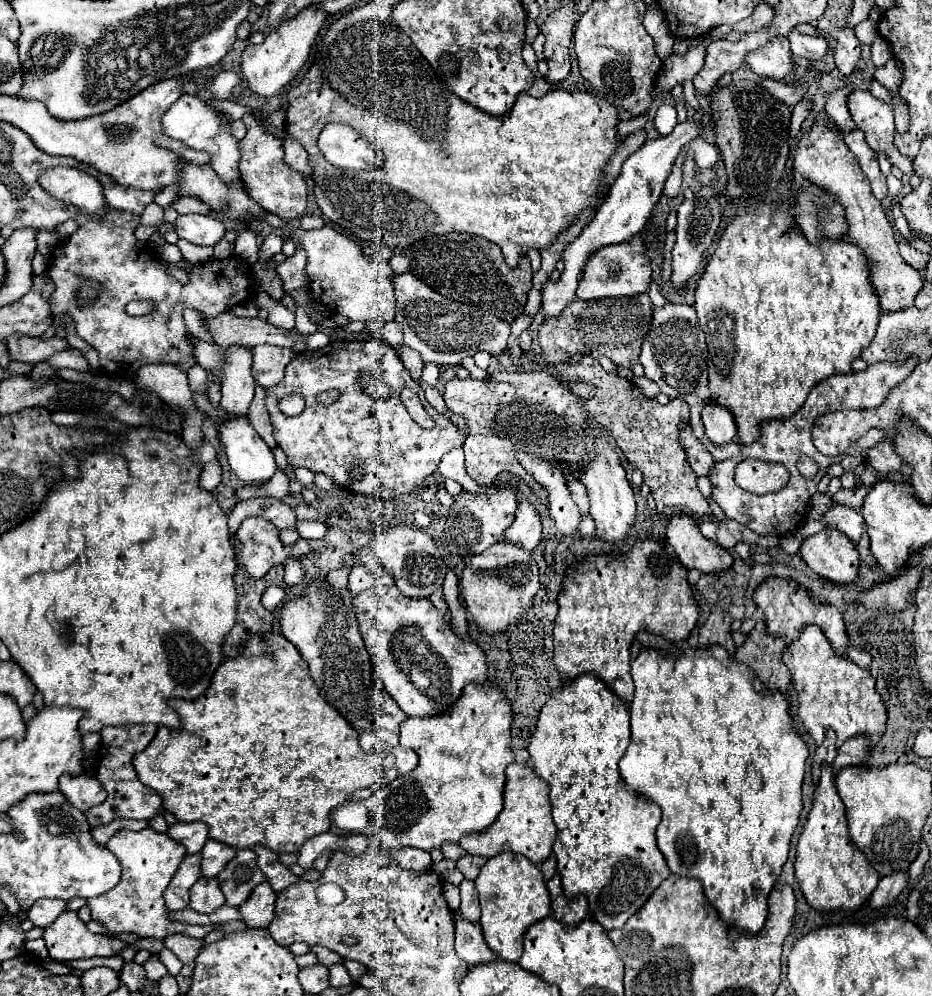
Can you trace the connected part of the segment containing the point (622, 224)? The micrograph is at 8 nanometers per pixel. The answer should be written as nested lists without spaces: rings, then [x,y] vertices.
[[[687,120],[683,124],[677,124],[675,130],[669,136],[657,138],[657,140],[647,140],[637,152],[633,152],[621,168],[621,174],[617,176],[617,180],[613,182],[609,196],[605,198],[605,202],[601,204],[601,208],[595,212],[593,220],[583,228],[583,232],[561,252],[561,260],[565,264],[563,274],[559,280],[547,280],[541,288],[541,310],[545,314],[545,318],[555,318],[563,312],[563,308],[567,304],[571,304],[575,300],[575,292],[579,286],[579,278],[583,274],[583,268],[587,264],[587,260],[605,246],[611,244],[621,244],[621,242],[629,242],[633,236],[637,236],[643,226],[647,224],[653,206],[657,204],[659,196],[663,194],[663,186],[665,180],[671,172],[671,166],[677,158],[677,154],[697,136],[703,136],[705,126],[699,120]]]

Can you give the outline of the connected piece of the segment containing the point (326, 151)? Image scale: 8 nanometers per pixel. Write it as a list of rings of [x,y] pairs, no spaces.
[[[337,122],[327,124],[321,130],[317,146],[329,164],[347,170],[369,170],[383,162],[383,154],[375,150],[359,132]]]

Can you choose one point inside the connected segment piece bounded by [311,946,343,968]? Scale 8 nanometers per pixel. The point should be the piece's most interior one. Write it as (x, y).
(324, 955)

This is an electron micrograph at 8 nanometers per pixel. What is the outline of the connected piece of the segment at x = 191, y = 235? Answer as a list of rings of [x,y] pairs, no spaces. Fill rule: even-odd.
[[[181,214],[175,220],[175,232],[191,244],[215,246],[223,238],[225,226],[219,218],[207,214]]]

